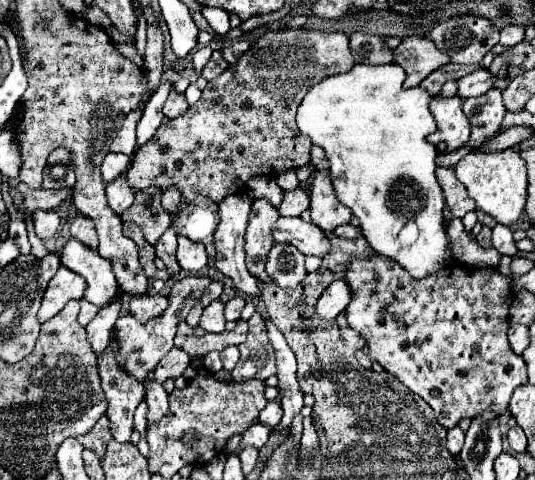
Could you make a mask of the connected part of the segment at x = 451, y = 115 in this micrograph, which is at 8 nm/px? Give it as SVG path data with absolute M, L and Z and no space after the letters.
M433 96L431 100L431 114L437 122L437 130L427 136L439 154L449 154L463 148L469 142L471 124L461 108L463 100L459 96L453 98L439 98Z

